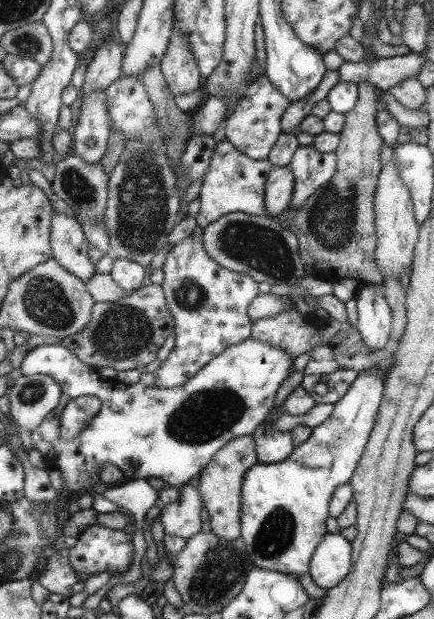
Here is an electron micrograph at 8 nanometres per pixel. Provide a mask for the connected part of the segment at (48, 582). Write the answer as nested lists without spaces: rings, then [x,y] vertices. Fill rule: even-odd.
[[[53,551],[46,557],[47,562],[43,572],[35,573],[36,580],[48,593],[57,593],[66,597],[72,595],[72,586],[77,582],[75,570],[68,564],[68,552]]]

